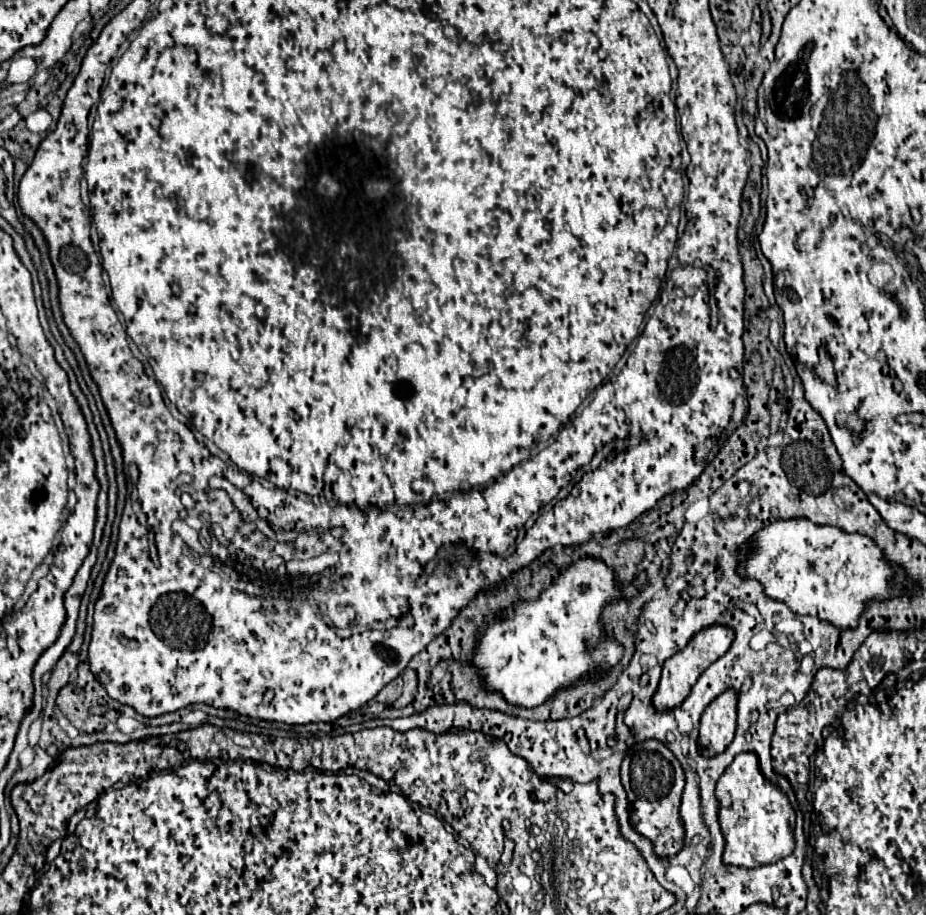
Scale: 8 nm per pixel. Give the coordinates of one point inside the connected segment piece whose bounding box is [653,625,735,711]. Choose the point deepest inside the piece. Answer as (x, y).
(680, 672)

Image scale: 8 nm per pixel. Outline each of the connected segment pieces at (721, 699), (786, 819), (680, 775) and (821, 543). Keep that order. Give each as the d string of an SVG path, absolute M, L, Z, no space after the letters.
M727 689L713 699L701 715L699 751L711 755L723 753L735 737L737 727L737 691Z
M739 753L723 771L717 781L717 799L721 805L719 823L727 841L723 853L725 865L753 869L777 863L793 851L791 819L795 819L795 811L787 795L761 773L755 753Z
M657 739L635 743L625 753L621 765L621 781L631 805L633 827L653 843L655 853L659 857L677 855L683 847L683 837L685 837L685 827L679 815L681 795L685 787L685 773L677 757L667 749L665 743Z
M789 519L789 521L775 521L771 525L767 525L765 529L761 529L759 533L755 533L751 537L753 541L753 553L747 561L741 563L741 573L743 577L753 577L757 581L761 581L765 585L765 593L767 597L773 597L773 599L779 599L779 601L785 601L795 613L801 613L801 615L815 615L819 619L825 619L833 625L857 625L857 617L861 615L861 605L865 605L865 601L871 601L871 599L881 599L881 597L893 597L897 593L901 593L901 589L905 587L905 573L901 573L901 569L897 569L897 565L889 565L883 555L881 555L881 549L877 549L877 545L873 541L869 541L869 537L865 535L859 535L859 533L841 533L841 529L833 529L833 527L821 527L821 525L813 525L811 521L807 519Z

